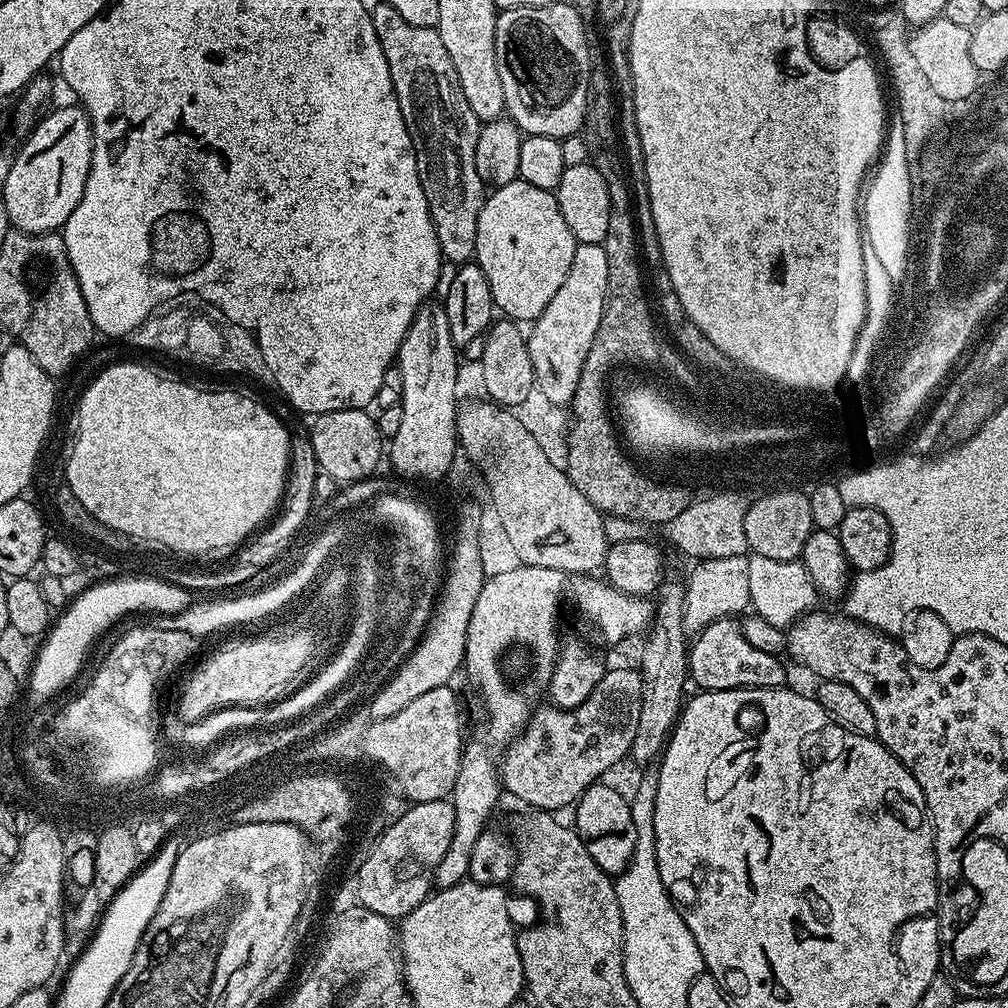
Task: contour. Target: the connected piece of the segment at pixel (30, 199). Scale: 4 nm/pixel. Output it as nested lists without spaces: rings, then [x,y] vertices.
[[[79,106],[50,112],[27,133],[28,141],[21,146],[20,153],[12,156],[10,174],[6,174],[2,198],[6,202],[8,223],[18,232],[63,229],[86,186],[92,157],[92,123]]]

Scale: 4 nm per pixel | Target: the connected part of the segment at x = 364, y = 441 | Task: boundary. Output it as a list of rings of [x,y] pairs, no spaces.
[[[347,408],[322,412],[315,417],[310,427],[319,471],[330,474],[337,482],[367,481],[371,472],[380,464],[380,455],[385,455],[386,440],[380,435],[376,416],[362,408]]]

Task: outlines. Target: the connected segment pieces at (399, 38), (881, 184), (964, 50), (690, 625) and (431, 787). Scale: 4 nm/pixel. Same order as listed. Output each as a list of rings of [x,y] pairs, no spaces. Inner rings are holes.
[[[382,2],[373,3],[370,11],[374,34],[378,34],[378,42],[382,42],[382,54],[386,54],[386,66],[390,66],[394,94],[416,151],[418,178],[426,194],[434,234],[438,234],[441,257],[447,263],[449,260],[452,266],[469,263],[476,255],[478,214],[486,199],[486,185],[482,178],[478,178],[478,166],[474,162],[482,121],[476,117],[474,110],[470,110],[470,102],[466,102],[466,94],[462,94],[462,86],[458,82],[458,70],[454,70],[454,62],[450,62],[450,54],[435,27],[414,26],[400,17],[396,9]]]
[[[898,142],[885,143],[862,196],[862,232],[870,238],[871,245],[879,253],[879,258],[888,268],[888,272],[896,277],[900,276],[901,268],[904,267],[906,188],[908,182],[903,146]]]
[[[937,18],[929,24],[919,25],[918,33],[912,48],[923,72],[928,74],[927,87],[931,95],[951,102],[970,99],[982,80],[981,72],[974,66],[974,58],[970,58],[971,31],[949,20]]]
[[[747,555],[697,561],[684,580],[683,630],[687,637],[700,633],[720,618],[749,609],[750,568]]]
[[[451,685],[434,687],[422,694],[410,706],[390,714],[390,718],[372,720],[375,728],[368,733],[368,752],[402,774],[405,788],[418,801],[447,799],[457,781],[461,766],[464,737],[460,734],[458,700]]]

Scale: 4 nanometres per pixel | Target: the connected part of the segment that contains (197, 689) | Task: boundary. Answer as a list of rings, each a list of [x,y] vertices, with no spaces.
[[[293,631],[284,644],[258,644],[253,638],[224,644],[212,652],[192,672],[180,696],[179,719],[196,721],[222,708],[263,708],[273,705],[293,687],[292,679],[308,664],[317,651],[318,640],[307,631]]]

